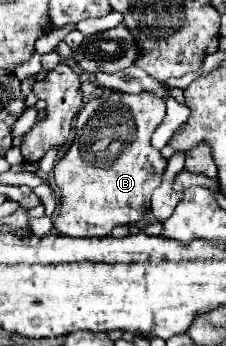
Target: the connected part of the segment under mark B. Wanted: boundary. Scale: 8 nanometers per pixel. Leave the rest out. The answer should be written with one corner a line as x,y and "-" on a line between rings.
112,94
84,104
76,118
76,136
68,152
54,166
54,182
60,188
60,210
54,218
54,230
60,236
108,236
118,224
134,224
150,210
150,196
160,186
166,170
166,158
150,144
152,132
166,116
162,98
142,94

